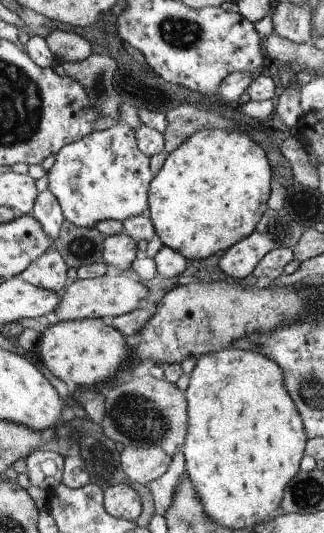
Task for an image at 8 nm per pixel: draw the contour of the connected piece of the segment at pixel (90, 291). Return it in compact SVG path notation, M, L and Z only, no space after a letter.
M128 274L118 276L102 275L93 279L70 281L68 290L61 293L60 304L54 313L60 321L100 319L104 316L119 317L138 309L144 298L150 298L150 291L143 282Z

